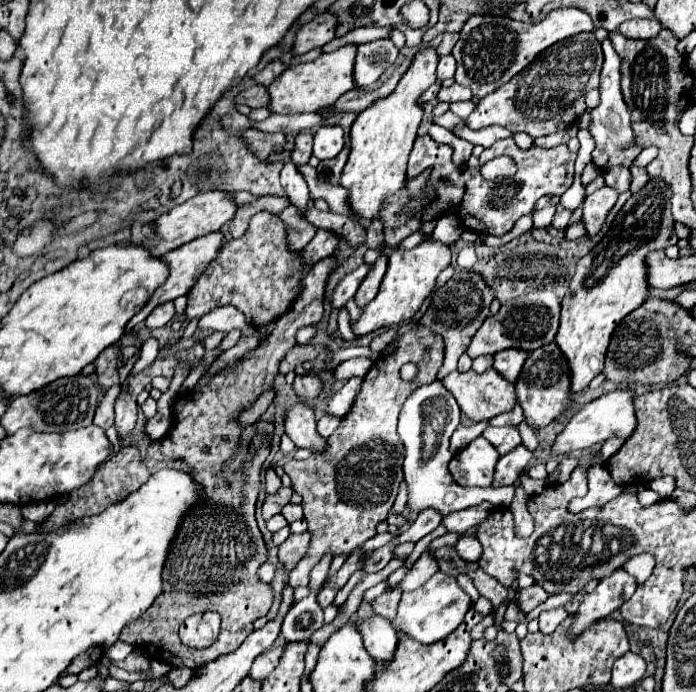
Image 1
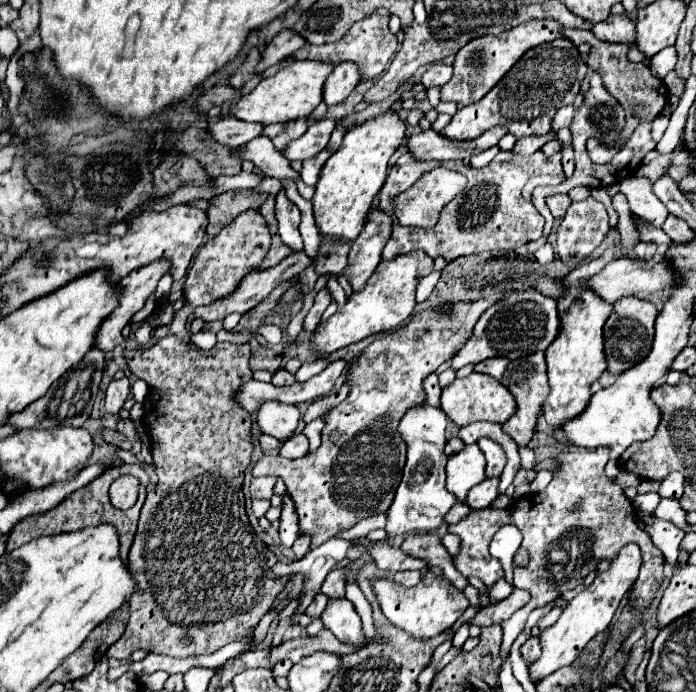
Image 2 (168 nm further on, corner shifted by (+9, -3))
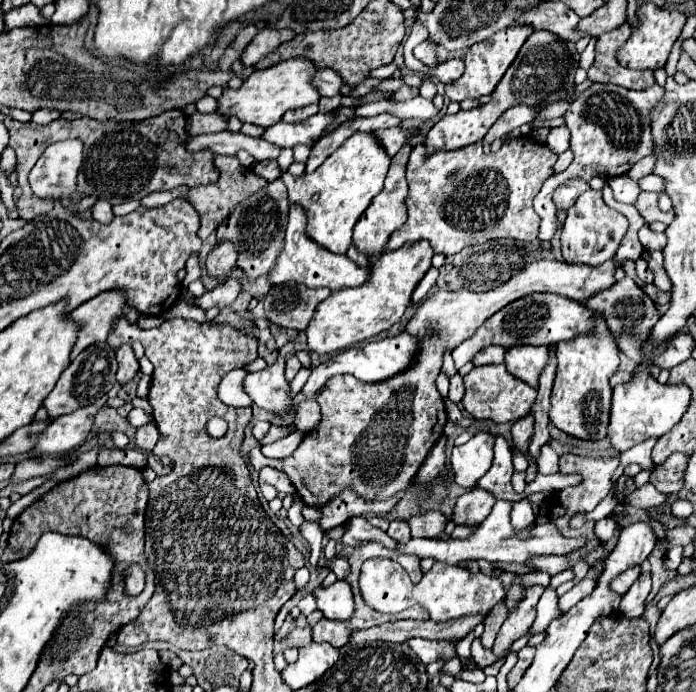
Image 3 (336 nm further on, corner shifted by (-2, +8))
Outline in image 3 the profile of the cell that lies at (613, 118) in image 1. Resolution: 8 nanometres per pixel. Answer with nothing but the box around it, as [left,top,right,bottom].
[533,83,664,241]

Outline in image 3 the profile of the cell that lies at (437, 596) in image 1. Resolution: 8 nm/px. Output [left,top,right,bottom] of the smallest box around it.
[360,557,506,621]

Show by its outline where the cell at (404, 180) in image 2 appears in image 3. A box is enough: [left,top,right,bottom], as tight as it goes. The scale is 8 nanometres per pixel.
[388,137,558,255]

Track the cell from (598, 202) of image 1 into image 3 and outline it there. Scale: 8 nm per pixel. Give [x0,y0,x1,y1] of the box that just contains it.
[562,189,628,265]

